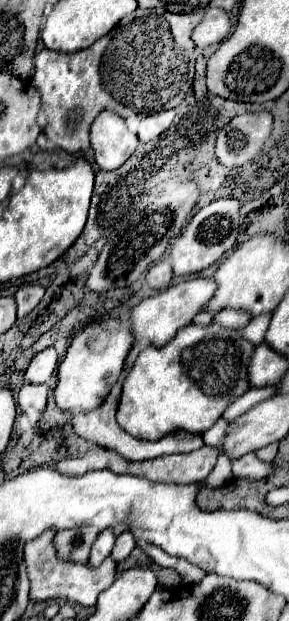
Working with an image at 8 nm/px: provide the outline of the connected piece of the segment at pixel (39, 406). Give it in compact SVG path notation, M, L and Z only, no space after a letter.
M24 385L20 389L18 405L32 425L40 419L42 411L46 409L46 397L48 397L48 385Z

